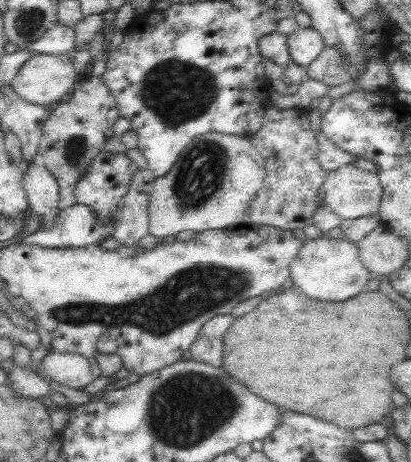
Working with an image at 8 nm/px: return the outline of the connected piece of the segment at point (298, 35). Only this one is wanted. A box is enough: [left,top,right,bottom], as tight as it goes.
[287,27,325,67]

